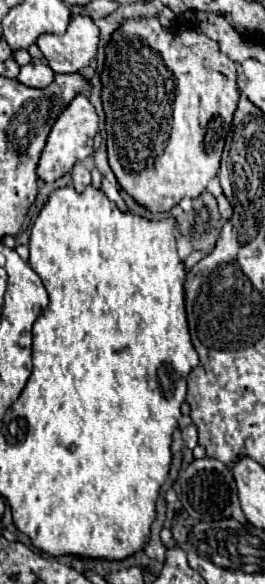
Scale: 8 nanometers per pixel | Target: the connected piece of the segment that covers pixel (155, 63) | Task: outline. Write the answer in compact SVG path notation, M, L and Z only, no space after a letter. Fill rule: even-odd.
M134 17L134 19L126 19L110 37L110 41L104 47L106 51L106 59L104 59L104 67L102 67L102 75L100 75L100 83L102 83L102 107L106 113L106 143L108 143L108 159L110 159L110 167L118 179L118 183L140 203L144 205L148 211L158 213L158 211L170 211L174 205L180 203L182 197L192 197L196 199L208 185L208 181L212 177L216 177L218 169L220 169L220 157L222 157L222 149L224 149L224 139L232 127L232 119L234 119L234 111L238 109L238 87L236 87L236 65L234 61L224 55L220 51L220 45L210 39L204 33L198 33L196 29L188 29L188 27L178 27L178 29L164 29L158 21L158 17Z

